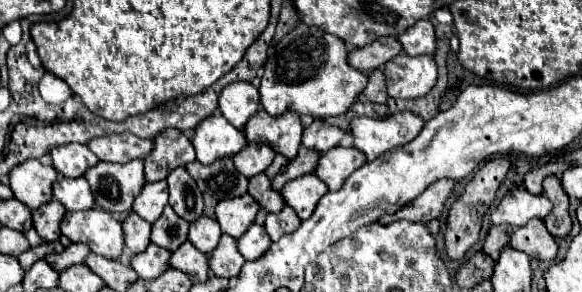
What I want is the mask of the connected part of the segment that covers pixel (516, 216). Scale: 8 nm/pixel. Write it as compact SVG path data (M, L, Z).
M512 188L500 204L490 212L492 224L510 224L512 228L526 226L532 218L542 218L550 212L550 200L544 194L530 194L524 188Z

